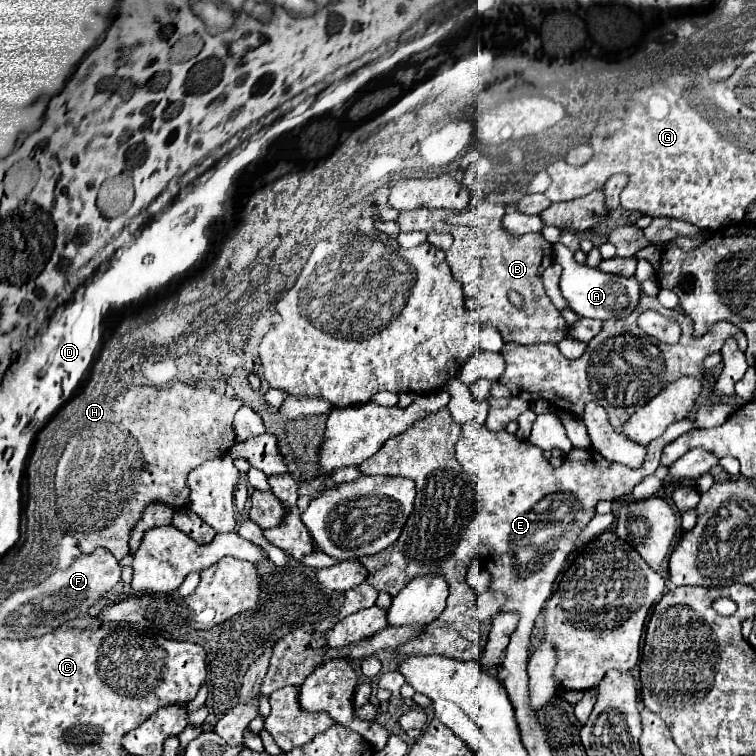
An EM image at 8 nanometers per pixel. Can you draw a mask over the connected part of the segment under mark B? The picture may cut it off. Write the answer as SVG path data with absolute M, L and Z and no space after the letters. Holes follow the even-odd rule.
M472 203L476 207L476 225L450 225L446 223L446 217L438 217L438 231L454 235L452 247L446 251L446 259L452 267L454 277L462 283L464 295L468 299L476 301L476 312L481 323L490 323L500 331L506 343L560 343L564 337L568 337L568 323L560 315L560 311L552 305L548 299L544 285L542 285L542 273L552 263L552 245L540 235L540 233L526 233L518 239L510 239L504 235L492 235L492 227L502 227L502 217L506 213L504 203ZM516 291L522 295L524 303L522 307L516 307L510 303L508 295ZM534 295L540 297L538 303L534 303Z

